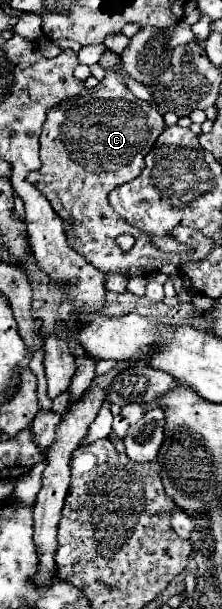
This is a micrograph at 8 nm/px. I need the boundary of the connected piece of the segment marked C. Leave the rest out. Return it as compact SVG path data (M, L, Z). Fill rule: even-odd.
M108 73L104 77L104 81L100 81L96 85L96 89L82 91L80 95L76 95L76 105L74 105L74 97L70 97L64 103L60 103L48 111L48 117L44 121L42 135L40 135L42 167L40 167L40 179L38 179L36 187L50 201L56 215L64 221L62 225L64 225L64 233L66 233L70 247L102 273L120 273L130 279L136 275L144 277L144 275L158 273L162 263L174 263L178 267L186 261L186 255L160 253L150 243L148 235L144 235L142 231L138 231L130 223L126 223L108 203L108 193L114 187L124 185L142 173L144 157L148 155L148 151L152 149L154 141L164 131L164 127L166 127L166 123L164 123L160 111L156 107L152 107L148 101L134 97L130 93L130 89L126 87L124 79L120 77L120 73ZM122 233L130 233L136 239L136 245L126 253L120 247L116 247L116 243L114 243L114 239Z

